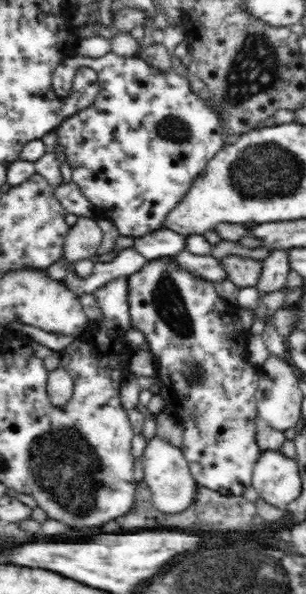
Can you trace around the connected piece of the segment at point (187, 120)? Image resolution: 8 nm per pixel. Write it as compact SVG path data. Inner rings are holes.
M113 51L97 58L75 55L64 59L55 67L52 76L54 94L67 98L75 74L84 69L97 73L98 95L91 106L77 110L77 114L63 120L56 129L57 145L63 148L72 180L93 206L115 208L115 216L119 212L123 214L123 222L114 224L120 236L136 239L162 229L167 214L183 200L191 184L225 145L226 134L219 113L191 90L187 77L177 74L171 67L161 71L138 56L119 56Z

